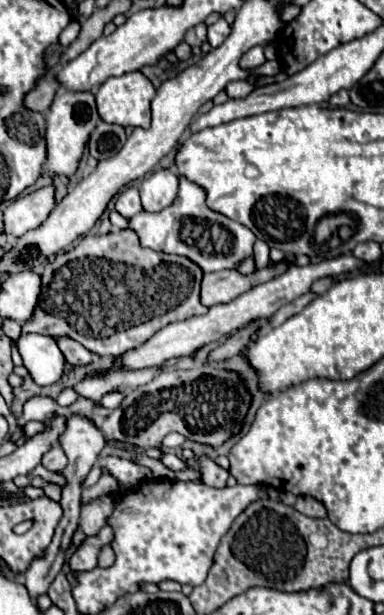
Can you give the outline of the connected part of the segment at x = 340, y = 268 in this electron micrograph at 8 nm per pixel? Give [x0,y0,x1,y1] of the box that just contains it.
[116,255,364,371]

